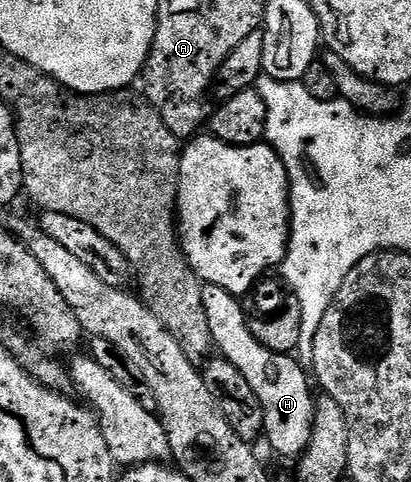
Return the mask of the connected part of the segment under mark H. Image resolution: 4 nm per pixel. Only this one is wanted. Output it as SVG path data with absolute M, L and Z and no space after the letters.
M205 284L203 310L207 310L207 326L211 326L216 351L231 361L241 371L243 378L251 382L251 390L259 394L265 419L263 435L271 438L276 455L281 458L300 457L311 442L315 403L315 392L309 389L310 377L306 369L292 355L272 352L261 345L251 334L242 301L227 290L214 284Z

